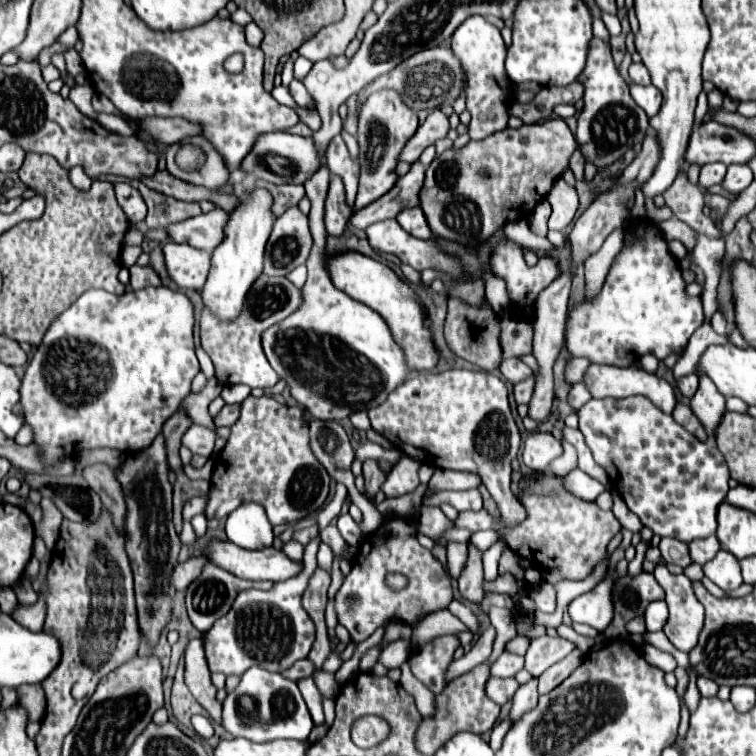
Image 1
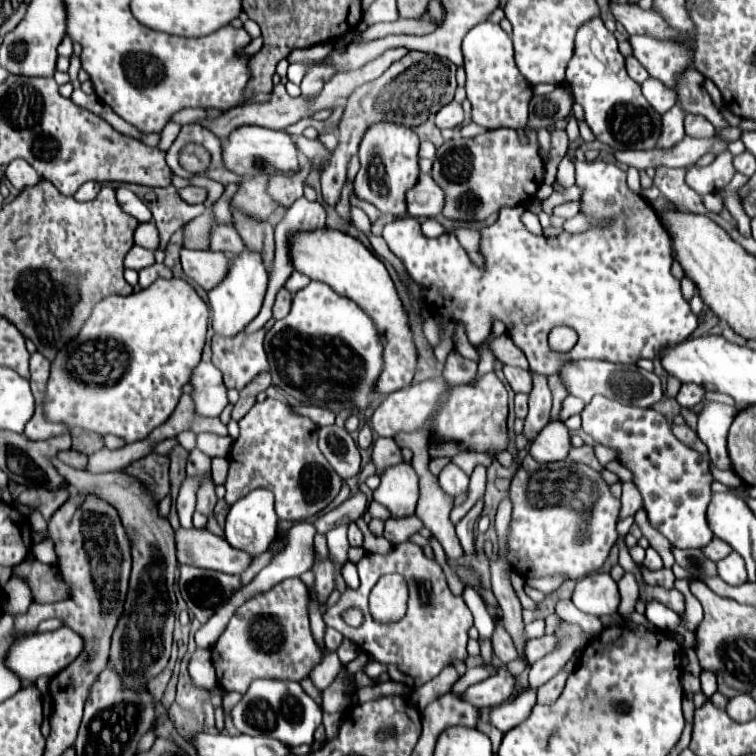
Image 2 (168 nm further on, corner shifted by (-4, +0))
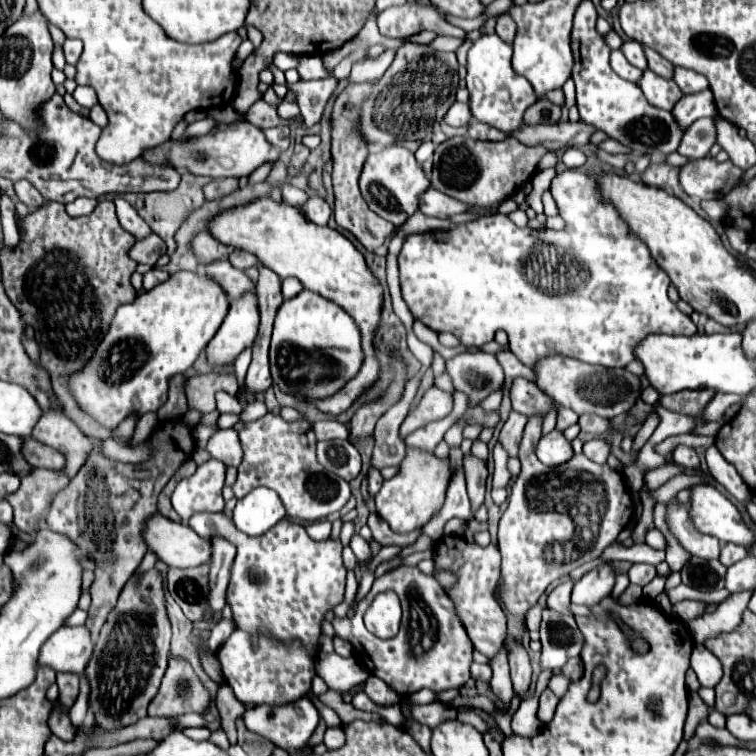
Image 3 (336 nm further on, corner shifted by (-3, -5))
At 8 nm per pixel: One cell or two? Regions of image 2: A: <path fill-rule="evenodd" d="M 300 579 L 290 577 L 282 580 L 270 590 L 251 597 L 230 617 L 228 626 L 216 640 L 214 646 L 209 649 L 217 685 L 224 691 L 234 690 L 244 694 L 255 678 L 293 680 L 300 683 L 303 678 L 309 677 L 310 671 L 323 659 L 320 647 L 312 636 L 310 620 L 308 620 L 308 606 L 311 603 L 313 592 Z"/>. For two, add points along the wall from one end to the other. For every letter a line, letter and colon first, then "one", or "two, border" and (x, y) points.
A: one

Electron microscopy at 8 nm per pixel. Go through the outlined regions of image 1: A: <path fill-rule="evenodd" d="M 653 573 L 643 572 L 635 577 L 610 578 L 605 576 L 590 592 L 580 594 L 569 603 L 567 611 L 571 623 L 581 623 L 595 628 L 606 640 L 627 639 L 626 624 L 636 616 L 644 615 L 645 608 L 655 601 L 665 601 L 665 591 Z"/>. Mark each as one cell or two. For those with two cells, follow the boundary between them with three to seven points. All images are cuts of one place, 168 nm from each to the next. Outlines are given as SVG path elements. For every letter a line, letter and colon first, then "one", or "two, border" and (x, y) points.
A: two, border (616, 578), (611, 588), (611, 620), (602, 632)

